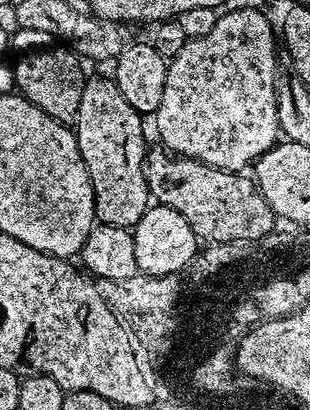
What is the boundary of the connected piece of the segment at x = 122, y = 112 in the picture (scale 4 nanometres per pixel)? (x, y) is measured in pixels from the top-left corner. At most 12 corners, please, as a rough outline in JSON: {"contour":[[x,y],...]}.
{"contour":[[113,77],[83,81],[76,137],[94,216],[152,205],[142,122]]}

